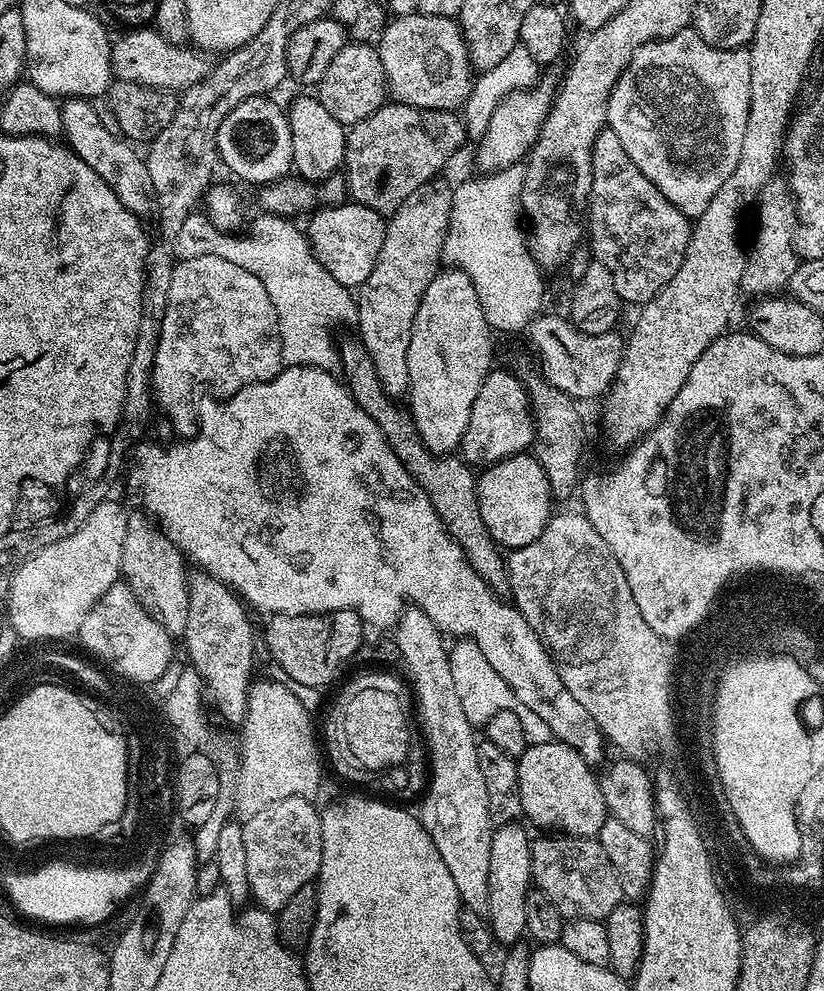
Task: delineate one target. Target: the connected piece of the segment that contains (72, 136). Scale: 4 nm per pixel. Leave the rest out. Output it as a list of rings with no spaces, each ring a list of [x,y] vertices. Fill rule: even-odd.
[[[67,97],[61,103],[60,113],[62,114],[63,135],[65,137],[68,136],[68,140],[66,139],[67,145],[72,149],[72,152],[82,158],[86,166],[90,166],[90,168],[114,190],[114,194],[118,196],[118,200],[122,202],[131,213],[134,213],[138,218],[145,218],[144,216],[151,217],[155,213],[155,192],[145,157],[141,153],[139,155],[133,149],[135,147],[129,141],[120,137],[110,126],[109,129],[104,125],[101,116],[91,104],[93,103],[85,97]]]

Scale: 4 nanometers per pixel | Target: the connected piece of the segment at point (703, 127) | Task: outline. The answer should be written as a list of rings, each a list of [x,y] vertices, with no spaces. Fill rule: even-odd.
[[[687,27],[665,40],[652,40],[644,44],[632,55],[632,61],[626,66],[626,70],[622,70],[618,82],[612,87],[612,93],[608,99],[606,124],[607,127],[614,130],[614,134],[618,134],[618,142],[622,142],[622,150],[630,154],[630,158],[642,170],[642,174],[646,174],[646,178],[650,178],[665,198],[674,206],[678,206],[678,210],[682,210],[682,214],[695,218],[702,214],[702,210],[706,210],[706,206],[710,206],[710,200],[714,198],[714,194],[718,194],[722,182],[726,182],[726,178],[730,178],[730,174],[734,171],[734,166],[738,166],[738,158],[742,155],[742,138],[746,134],[746,118],[750,118],[750,54],[748,48],[715,48],[697,36],[691,27]],[[660,156],[664,156],[668,168],[660,168]]]

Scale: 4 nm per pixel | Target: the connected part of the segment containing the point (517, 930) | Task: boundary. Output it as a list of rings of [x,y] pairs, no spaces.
[[[520,822],[499,825],[493,831],[490,842],[490,898],[486,919],[492,927],[492,938],[497,945],[519,945],[520,936],[526,933],[526,898],[533,891],[534,883],[531,868],[532,840],[522,825]]]

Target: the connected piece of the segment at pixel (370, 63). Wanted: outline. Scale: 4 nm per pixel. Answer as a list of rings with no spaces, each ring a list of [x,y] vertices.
[[[349,42],[330,62],[318,85],[318,97],[326,110],[341,124],[351,126],[362,122],[389,99],[386,70],[382,68],[379,47],[368,42]]]

